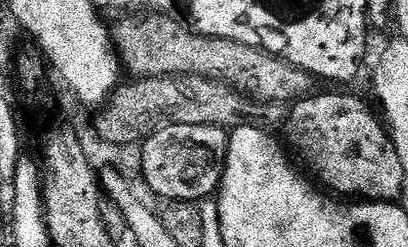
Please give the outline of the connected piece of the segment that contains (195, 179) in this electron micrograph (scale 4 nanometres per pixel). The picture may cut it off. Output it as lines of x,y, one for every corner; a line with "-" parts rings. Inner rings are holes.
166,126
141,143
142,174
150,190
170,202
201,203
222,185
227,131
215,126

